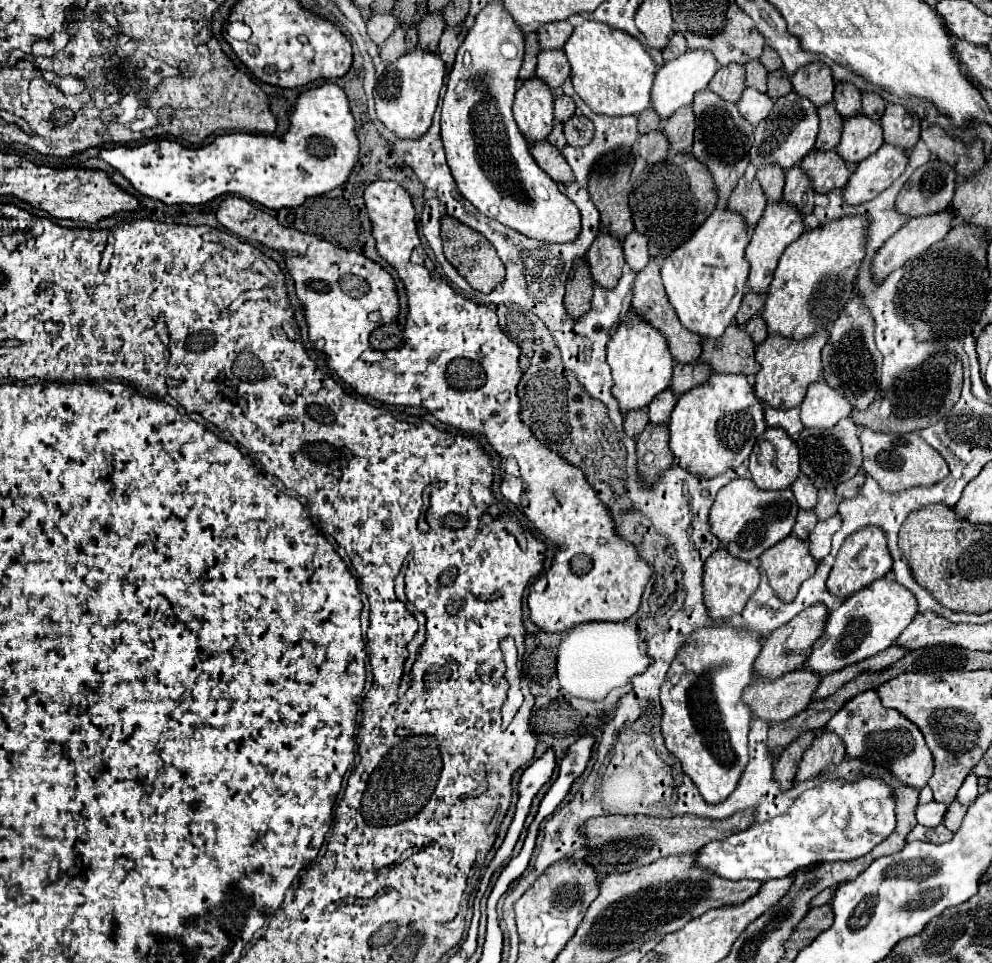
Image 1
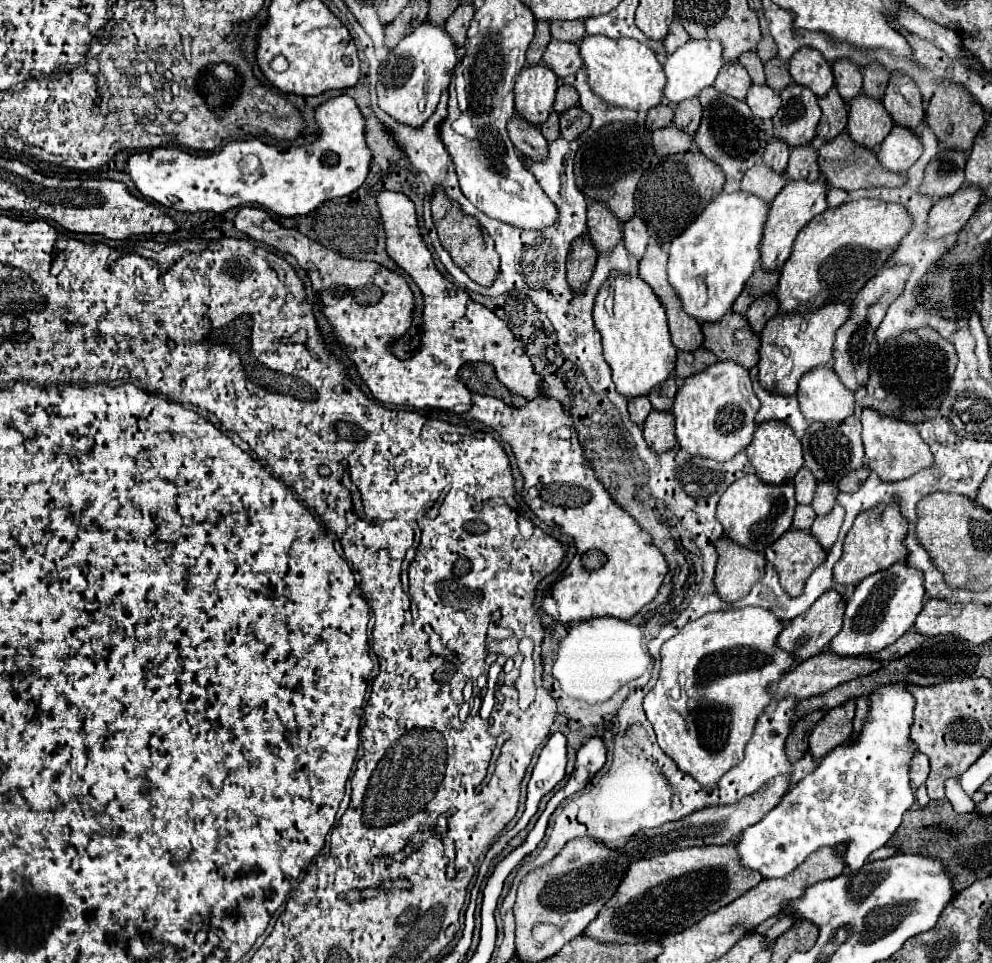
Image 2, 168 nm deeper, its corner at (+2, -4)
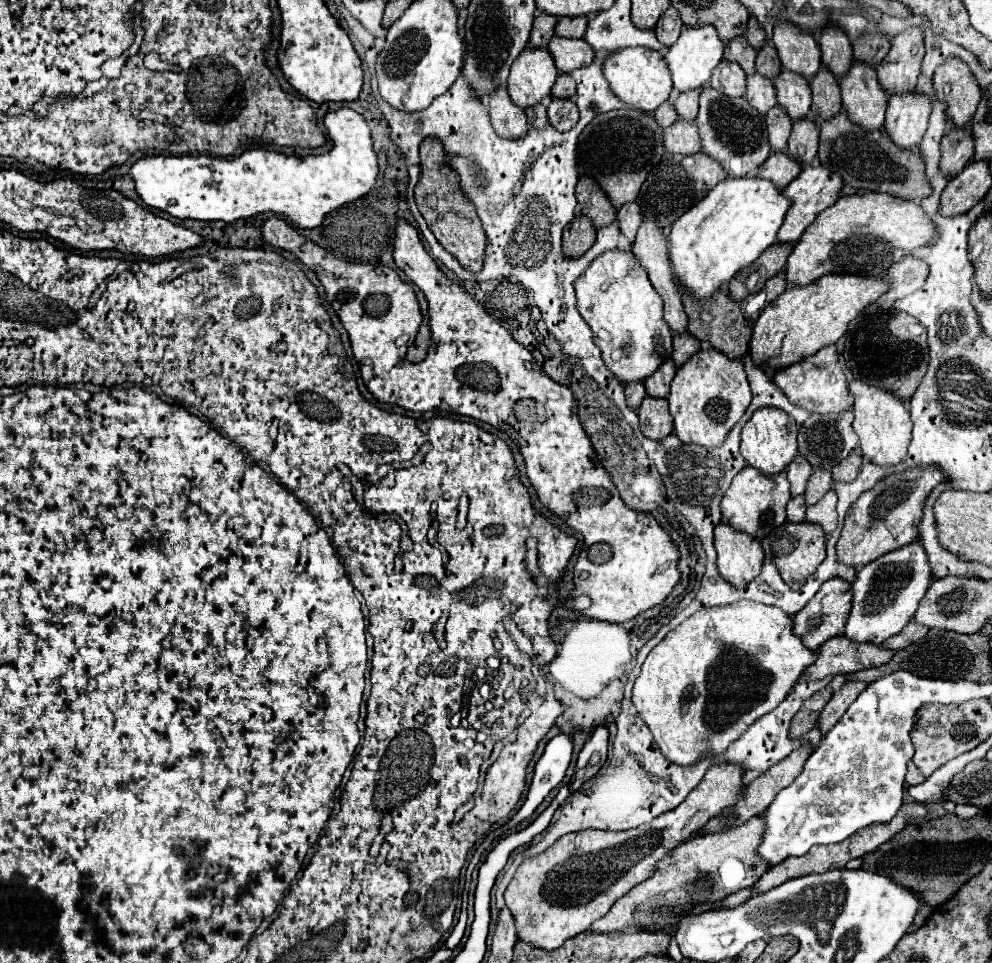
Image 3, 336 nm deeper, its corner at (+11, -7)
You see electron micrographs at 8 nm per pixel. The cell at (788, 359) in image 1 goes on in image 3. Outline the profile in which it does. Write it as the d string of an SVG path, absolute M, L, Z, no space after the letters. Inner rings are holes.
M829 274L803 288L787 288L777 300L761 310L753 326L749 348L753 364L773 374L835 344L845 334L849 322L857 318L865 306L873 304L881 292L887 292L887 284L881 278L847 274Z

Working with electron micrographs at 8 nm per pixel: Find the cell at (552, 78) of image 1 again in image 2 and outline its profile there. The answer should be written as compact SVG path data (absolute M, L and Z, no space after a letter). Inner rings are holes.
M552 39L544 53L544 63L554 67L554 73L564 79L582 67L582 57L576 43Z

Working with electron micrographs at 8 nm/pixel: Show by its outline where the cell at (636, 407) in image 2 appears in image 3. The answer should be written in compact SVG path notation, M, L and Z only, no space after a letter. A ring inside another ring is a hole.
M631 382L631 384L625 384L625 396L627 396L627 404L629 404L629 408L637 410L637 408L641 406L641 400L645 398L643 382Z

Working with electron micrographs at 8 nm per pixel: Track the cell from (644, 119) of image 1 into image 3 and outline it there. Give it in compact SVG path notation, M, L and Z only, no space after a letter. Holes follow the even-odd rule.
M665 102L665 104L661 104L661 106L653 112L653 118L657 120L657 124L659 124L661 128L667 128L667 126L671 126L679 116L677 116L675 108Z

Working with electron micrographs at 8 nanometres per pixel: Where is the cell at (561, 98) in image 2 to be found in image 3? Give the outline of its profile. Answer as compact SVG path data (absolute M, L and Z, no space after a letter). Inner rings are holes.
M559 74L559 78L553 84L551 90L551 98L559 98L559 100L569 100L575 96L575 82L569 74Z

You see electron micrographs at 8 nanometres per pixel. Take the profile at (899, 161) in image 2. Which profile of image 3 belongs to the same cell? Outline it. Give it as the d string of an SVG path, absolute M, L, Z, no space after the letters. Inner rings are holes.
M917 92L909 96L891 96L885 118L885 132L891 142L903 150L915 150L927 130L929 112L929 98Z

